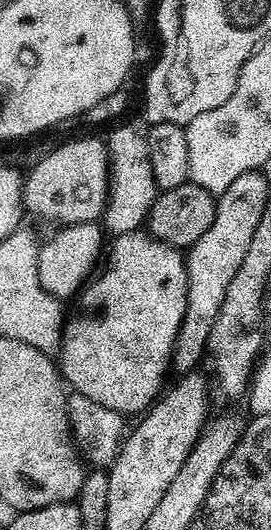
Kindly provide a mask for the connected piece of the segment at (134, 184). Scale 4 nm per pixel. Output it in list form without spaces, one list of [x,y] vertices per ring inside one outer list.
[[[118,124],[110,137],[107,137],[107,148],[109,151],[109,199],[105,203],[105,211],[103,214],[103,225],[106,230],[110,229],[110,234],[126,233],[127,231],[135,231],[142,228],[146,224],[149,212],[153,206],[153,200],[158,195],[158,187],[155,183],[155,175],[151,171],[151,159],[147,151],[147,143],[145,142],[146,134],[141,133],[137,129],[132,129],[129,125]]]

